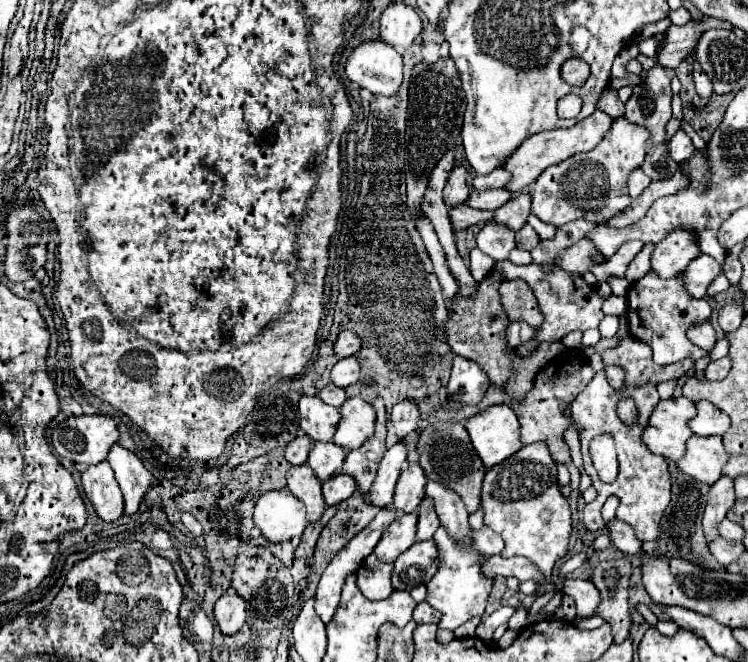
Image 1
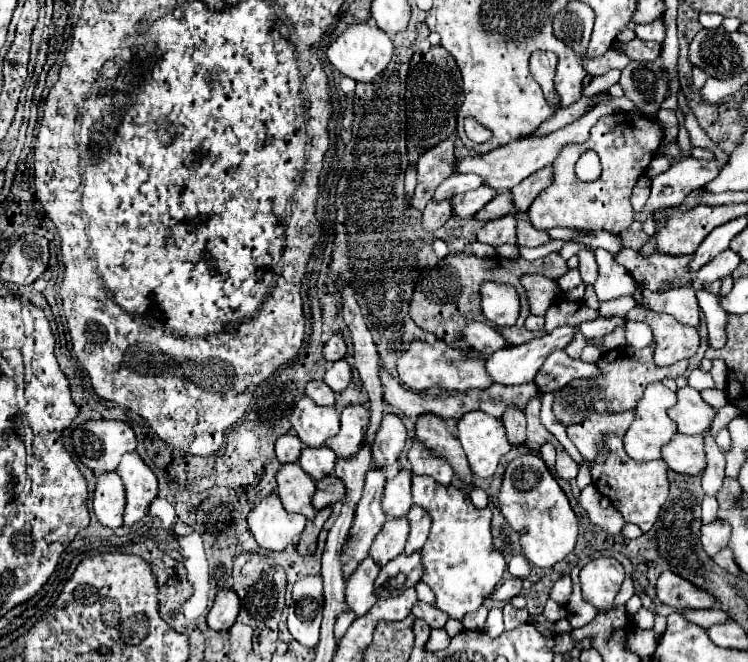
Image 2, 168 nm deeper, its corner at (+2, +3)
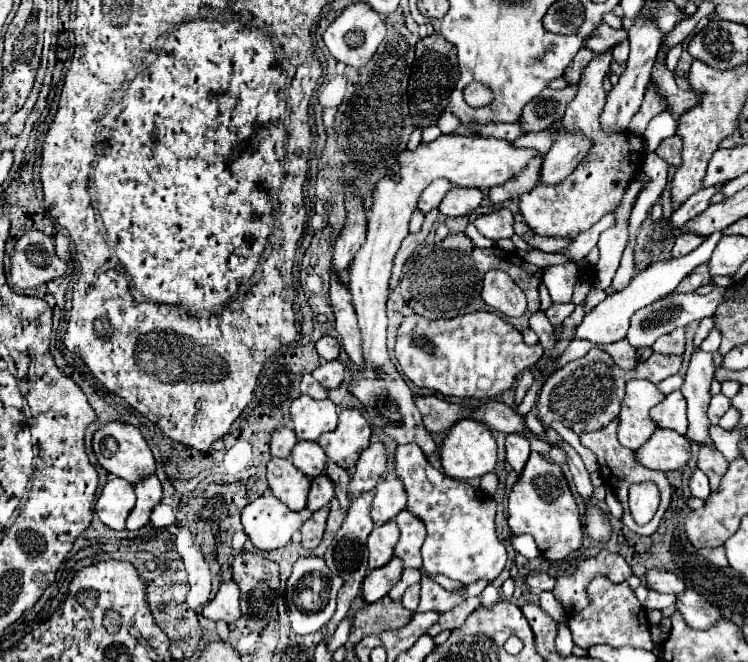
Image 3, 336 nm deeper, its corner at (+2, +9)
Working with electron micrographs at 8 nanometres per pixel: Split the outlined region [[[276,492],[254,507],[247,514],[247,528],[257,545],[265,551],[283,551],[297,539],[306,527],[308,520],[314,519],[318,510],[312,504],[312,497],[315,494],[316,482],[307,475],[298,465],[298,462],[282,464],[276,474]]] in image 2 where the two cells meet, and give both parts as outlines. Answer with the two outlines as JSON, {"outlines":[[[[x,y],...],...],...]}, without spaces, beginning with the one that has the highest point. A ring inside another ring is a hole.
{"outlines":[[[[298,462],[282,464],[275,479],[276,494],[287,512],[301,514],[307,520],[314,519],[318,513],[312,504],[316,482],[301,469]]],[[[276,492],[254,507],[246,517],[247,528],[257,545],[265,551],[283,551],[297,539],[308,520],[301,514],[287,512]]]]}

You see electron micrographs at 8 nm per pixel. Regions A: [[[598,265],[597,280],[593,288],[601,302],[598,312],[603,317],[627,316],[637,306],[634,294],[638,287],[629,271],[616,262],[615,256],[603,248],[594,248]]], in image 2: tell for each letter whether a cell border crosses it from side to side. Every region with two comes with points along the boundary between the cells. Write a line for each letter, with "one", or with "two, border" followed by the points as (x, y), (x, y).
A: two, border (633, 296), (631, 294), (623, 294), (601, 302)

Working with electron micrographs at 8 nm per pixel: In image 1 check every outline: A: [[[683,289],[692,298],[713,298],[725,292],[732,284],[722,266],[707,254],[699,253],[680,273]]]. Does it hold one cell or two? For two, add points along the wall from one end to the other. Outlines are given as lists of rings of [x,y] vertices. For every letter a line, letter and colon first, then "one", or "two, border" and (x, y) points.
A: two, border (722, 271), (708, 284), (706, 297)

